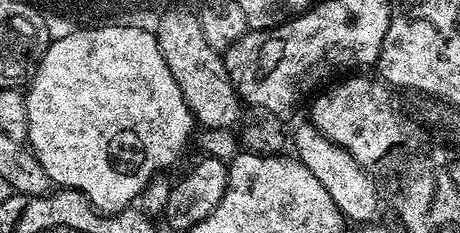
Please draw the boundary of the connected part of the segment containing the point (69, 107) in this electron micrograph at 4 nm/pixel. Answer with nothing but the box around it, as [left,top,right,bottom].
[24,22,197,214]

